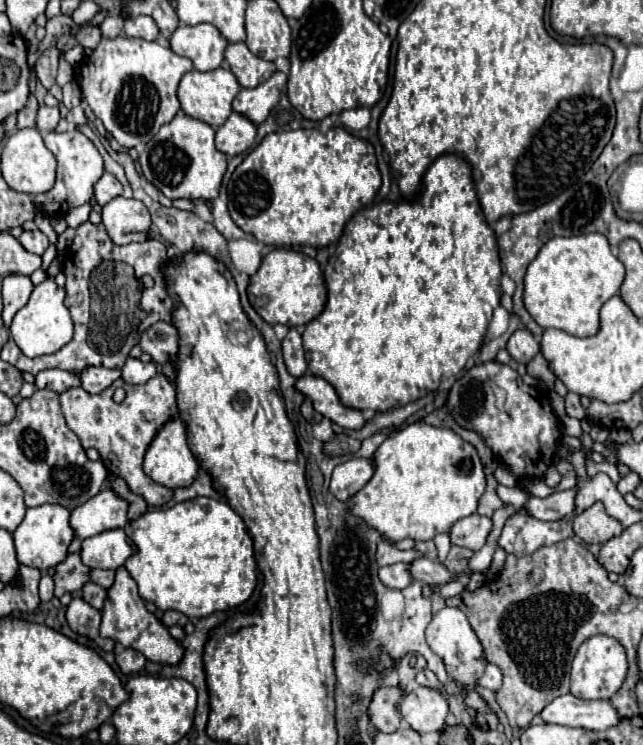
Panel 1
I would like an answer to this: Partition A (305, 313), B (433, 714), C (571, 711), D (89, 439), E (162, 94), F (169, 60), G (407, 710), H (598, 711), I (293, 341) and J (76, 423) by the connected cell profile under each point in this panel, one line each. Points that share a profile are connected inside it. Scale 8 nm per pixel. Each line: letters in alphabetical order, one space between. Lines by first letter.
A
B G
C H
D J
E F
I

